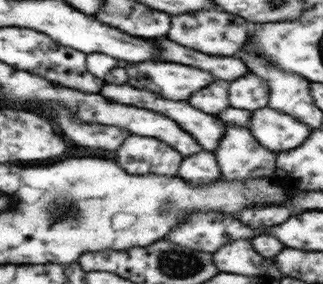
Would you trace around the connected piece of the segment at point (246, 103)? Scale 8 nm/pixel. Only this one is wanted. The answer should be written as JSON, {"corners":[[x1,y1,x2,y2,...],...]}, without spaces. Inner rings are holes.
{"corners":[[245,74,231,82,231,102,243,110,257,110,267,106,269,86,255,74]]}

